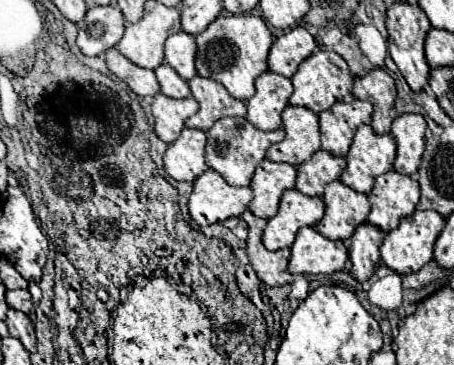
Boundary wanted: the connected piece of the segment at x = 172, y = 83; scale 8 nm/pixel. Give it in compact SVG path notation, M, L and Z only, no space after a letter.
M161 64L159 68L155 68L155 76L161 84L161 94L165 94L169 98L189 98L191 96L187 82L183 78L179 78L179 74L175 74L175 70L171 70L171 66Z

